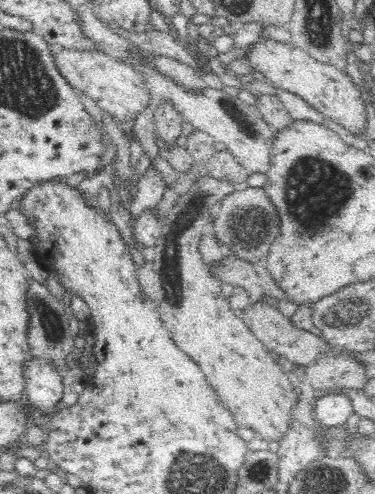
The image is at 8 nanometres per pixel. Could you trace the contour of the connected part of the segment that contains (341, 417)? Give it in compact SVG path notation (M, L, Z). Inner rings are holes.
M341 392L322 393L314 406L315 420L319 420L318 423L325 426L345 424L353 412L348 395Z

